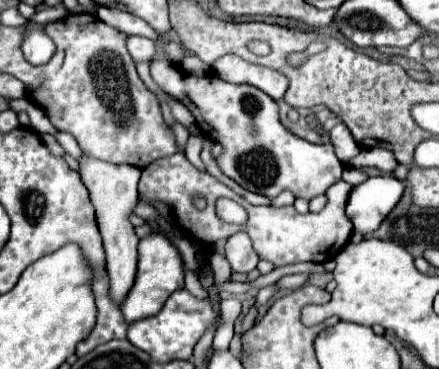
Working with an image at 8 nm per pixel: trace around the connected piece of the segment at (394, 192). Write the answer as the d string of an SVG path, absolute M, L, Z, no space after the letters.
M376 176L354 186L348 198L348 218L354 230L368 234L394 210L404 194L404 182L394 176Z

